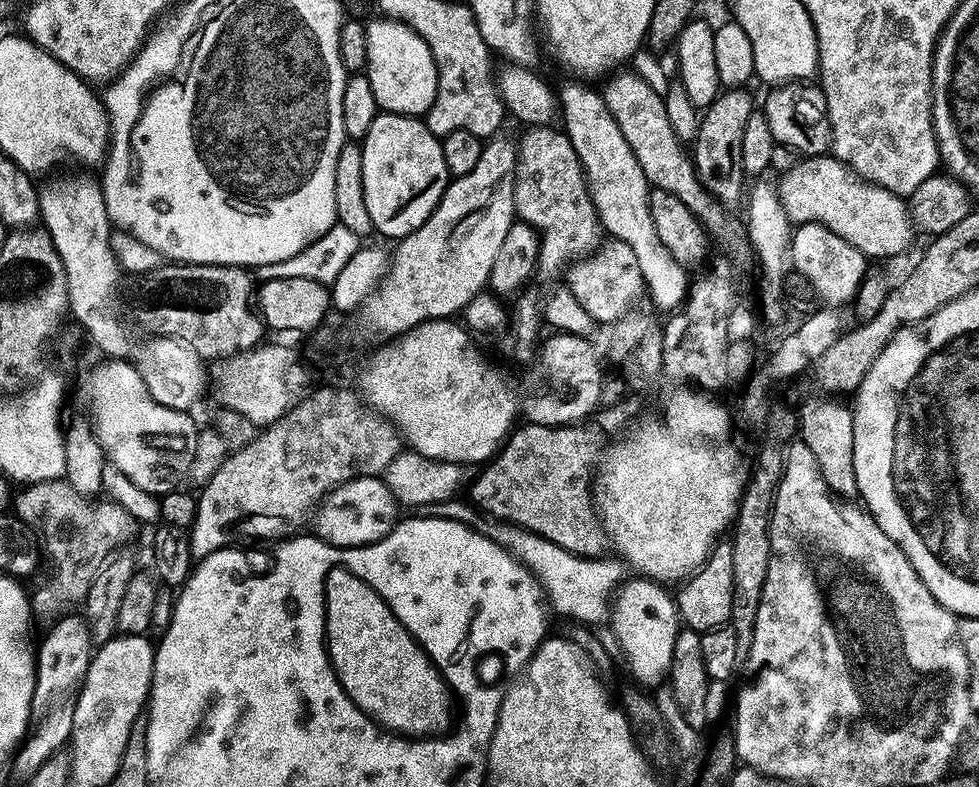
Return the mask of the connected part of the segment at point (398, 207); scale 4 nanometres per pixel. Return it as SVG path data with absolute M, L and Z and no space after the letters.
M381 118L377 120L370 138L360 150L362 156L363 193L372 227L383 237L407 239L419 233L435 215L450 186L448 167L441 137L428 129L420 118Z

